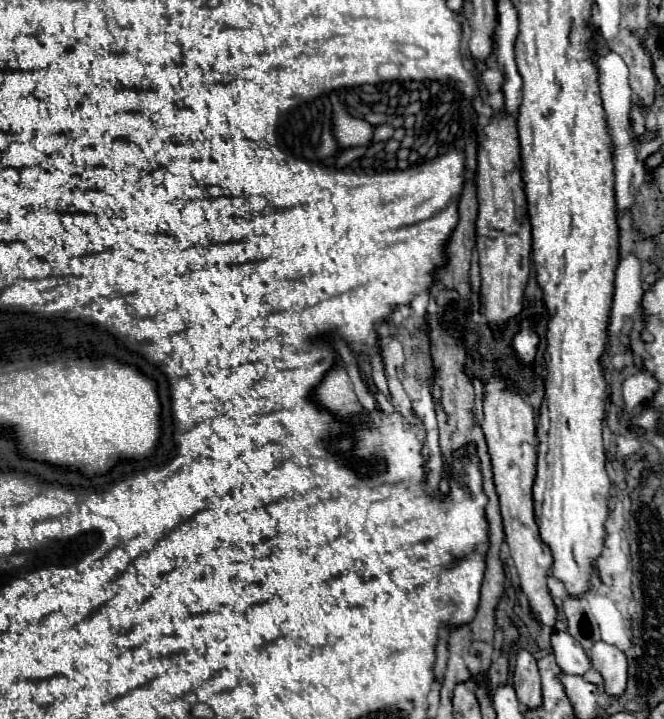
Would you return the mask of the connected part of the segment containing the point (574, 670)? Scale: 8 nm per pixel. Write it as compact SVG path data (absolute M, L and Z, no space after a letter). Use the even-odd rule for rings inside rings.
M556 629L550 637L550 643L552 643L552 653L554 653L556 663L558 663L562 673L584 675L592 667L586 651L582 649L582 645L570 633L566 633L562 629Z

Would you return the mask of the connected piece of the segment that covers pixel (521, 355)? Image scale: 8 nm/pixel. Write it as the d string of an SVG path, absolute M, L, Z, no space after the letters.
M532 319L522 321L522 329L520 329L520 333L516 333L512 347L520 361L532 363L532 359L536 355L536 347L538 347L538 335L532 333Z

